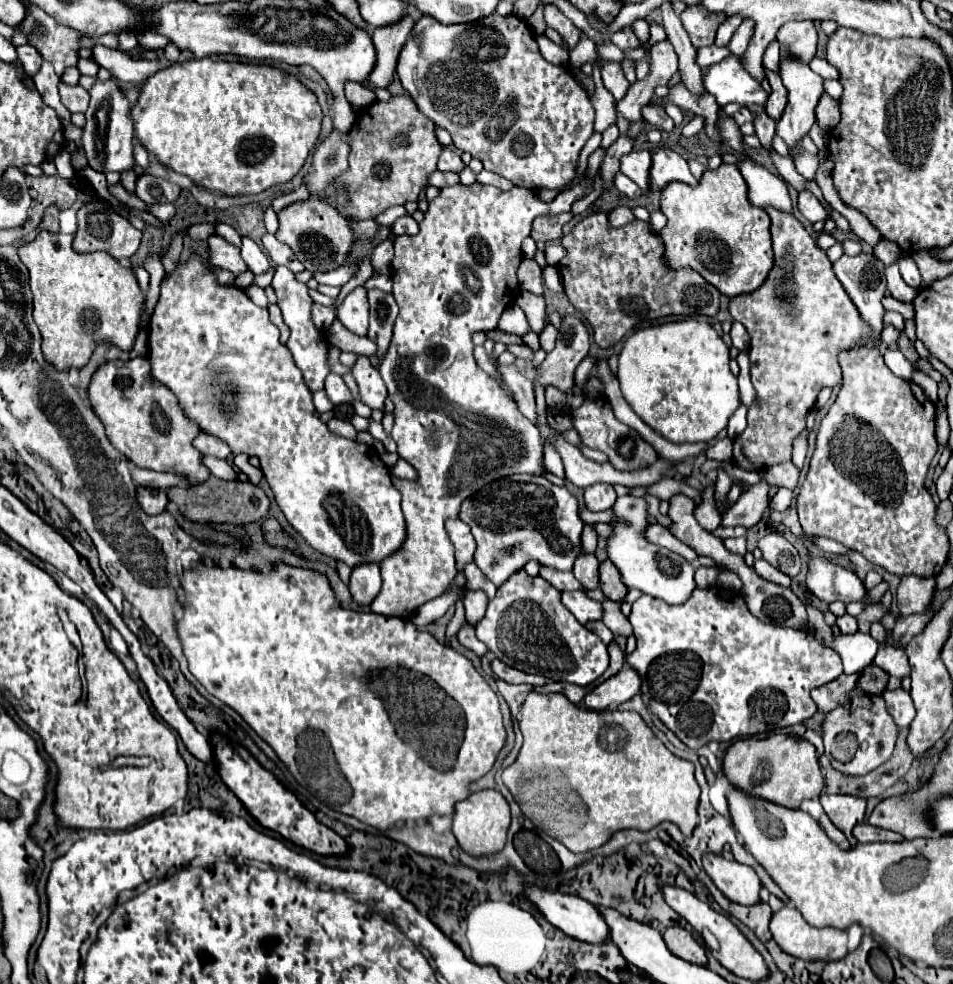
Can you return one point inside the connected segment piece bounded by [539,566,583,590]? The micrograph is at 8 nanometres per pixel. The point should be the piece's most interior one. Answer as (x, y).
(563, 580)

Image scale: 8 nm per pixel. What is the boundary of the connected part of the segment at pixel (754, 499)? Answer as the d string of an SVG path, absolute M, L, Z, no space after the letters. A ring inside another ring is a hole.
M759 480L757 484L749 486L745 494L741 494L741 498L731 506L731 510L727 510L723 514L723 522L721 526L745 526L745 528L751 528L755 526L765 508L769 506L769 484L765 484L765 480Z

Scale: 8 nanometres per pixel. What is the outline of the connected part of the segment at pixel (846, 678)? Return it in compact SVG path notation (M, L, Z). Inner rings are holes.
M841 674L837 680L833 680L833 682L825 684L825 686L815 688L811 692L811 698L817 704L819 712L827 714L833 708L845 704L849 694L851 694L851 690L857 688L857 676L859 674Z

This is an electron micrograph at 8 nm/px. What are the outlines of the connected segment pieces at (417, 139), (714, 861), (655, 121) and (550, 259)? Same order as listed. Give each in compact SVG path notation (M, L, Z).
M409 94L391 96L389 102L375 102L357 112L357 120L347 134L347 142L351 148L349 168L337 184L345 184L345 188L349 188L349 204L345 208L337 208L337 204L333 204L333 196L329 196L329 192L333 192L337 184L329 184L321 200L331 204L345 218L353 216L353 220L371 220L391 206L417 200L419 190L427 186L427 176L437 168L437 158L443 150L435 136L435 124L419 112Z
M707 852L703 856L703 868L715 882L715 886L737 904L757 904L761 882L755 870L737 860L727 860L721 854Z
M647 104L647 106L643 108L643 118L645 118L651 126L655 126L655 128L659 128L659 130L663 130L663 132L671 132L671 130L675 128L673 120L671 120L671 118L667 116L667 112L665 112L663 108L659 108L659 106Z
M557 242L557 244L547 244L545 248L545 258L547 258L547 264L549 266L557 266L559 260L565 256L565 250L563 246Z

